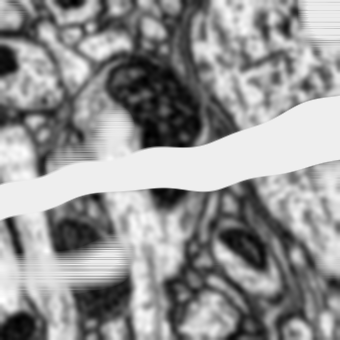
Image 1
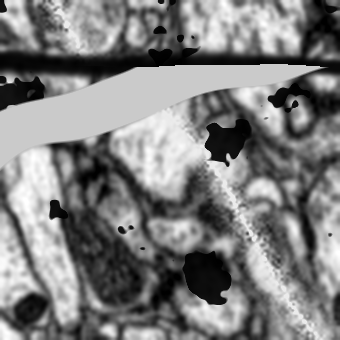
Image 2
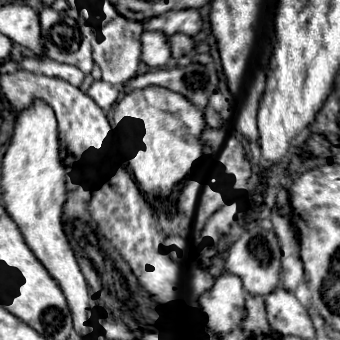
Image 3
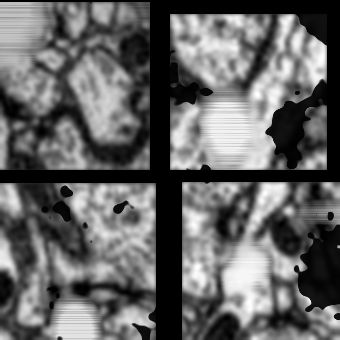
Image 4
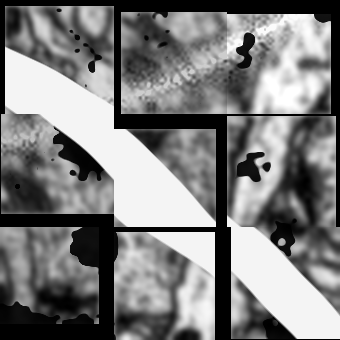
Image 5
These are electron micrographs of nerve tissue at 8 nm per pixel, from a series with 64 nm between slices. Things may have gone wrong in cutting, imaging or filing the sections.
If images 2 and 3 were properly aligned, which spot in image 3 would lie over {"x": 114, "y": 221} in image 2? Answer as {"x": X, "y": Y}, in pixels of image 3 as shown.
{"x": 125, "y": 242}

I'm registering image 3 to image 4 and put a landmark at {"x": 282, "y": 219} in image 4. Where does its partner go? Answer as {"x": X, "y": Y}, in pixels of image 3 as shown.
{"x": 261, "y": 236}

